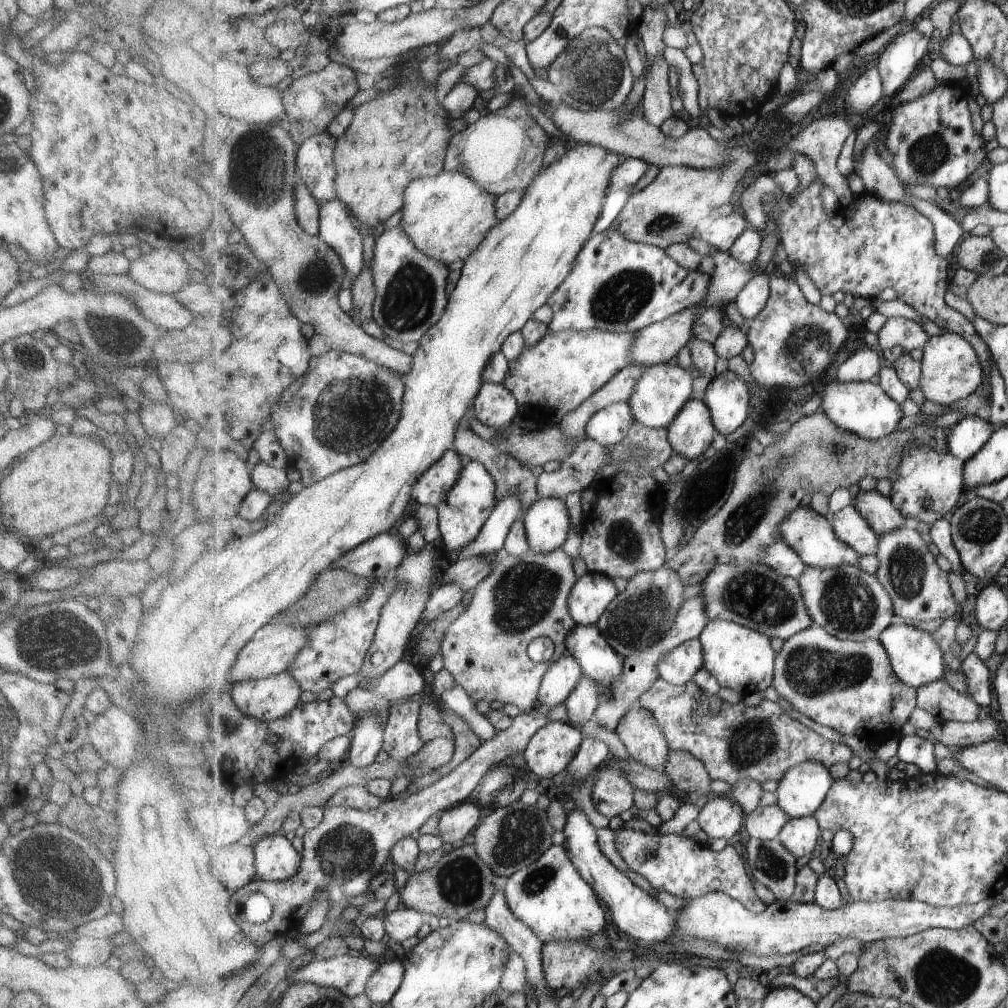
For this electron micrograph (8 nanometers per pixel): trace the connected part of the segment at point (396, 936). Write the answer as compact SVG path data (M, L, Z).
M407 906L382 915L384 916L386 934L399 943L407 938L417 936L421 926L425 923L425 915L422 912Z

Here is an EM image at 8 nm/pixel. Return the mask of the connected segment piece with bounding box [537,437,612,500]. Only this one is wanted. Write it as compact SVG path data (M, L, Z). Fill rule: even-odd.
M587 437L568 459L560 462L558 470L549 473L537 471L538 495L565 500L569 493L583 491L596 483L593 478L597 472L610 463L608 448Z

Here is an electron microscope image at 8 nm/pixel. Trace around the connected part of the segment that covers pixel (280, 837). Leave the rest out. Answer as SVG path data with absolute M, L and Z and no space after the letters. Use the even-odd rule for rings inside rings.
M283 833L267 835L253 847L257 878L281 882L292 879L300 871L302 855L297 854Z

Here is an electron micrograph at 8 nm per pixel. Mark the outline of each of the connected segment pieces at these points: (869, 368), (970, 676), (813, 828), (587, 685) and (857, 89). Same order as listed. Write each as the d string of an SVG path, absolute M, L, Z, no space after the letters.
M873 347L858 348L837 368L837 378L845 382L868 381L882 369L881 350Z
M973 650L962 662L961 669L967 677L968 690L975 702L979 706L991 706L994 684L991 684L991 670L987 664Z
M809 815L803 818L792 818L785 824L778 838L791 854L801 858L815 850L821 831L817 820L813 815Z
M585 675L577 688L569 695L568 700L564 702L573 725L579 727L579 724L585 724L594 717L601 702L600 695L598 682Z
M877 67L867 69L851 84L845 96L845 112L863 114L885 95L884 82Z

